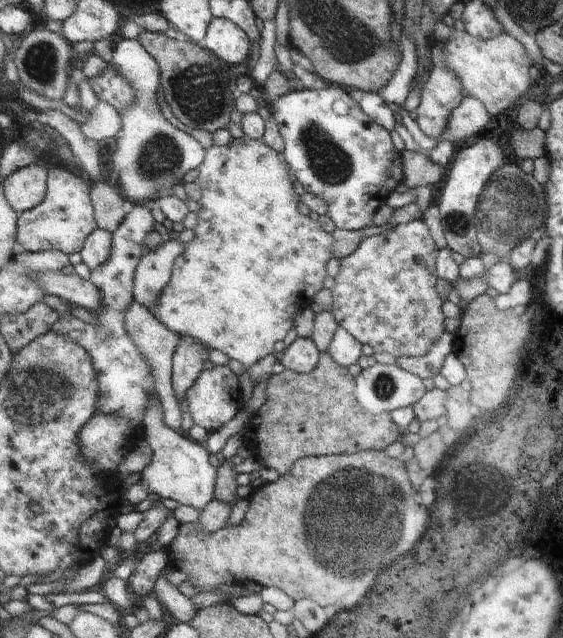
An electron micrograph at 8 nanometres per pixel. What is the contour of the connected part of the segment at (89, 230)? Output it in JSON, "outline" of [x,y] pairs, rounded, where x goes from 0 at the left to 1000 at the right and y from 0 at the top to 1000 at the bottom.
{"outline":[[[94,263],[85,270],[85,301],[80,315],[57,329],[32,339],[32,364],[27,376],[59,397],[110,393],[114,398],[142,397],[153,375],[174,359],[163,320],[162,287],[126,273],[123,263]]]}

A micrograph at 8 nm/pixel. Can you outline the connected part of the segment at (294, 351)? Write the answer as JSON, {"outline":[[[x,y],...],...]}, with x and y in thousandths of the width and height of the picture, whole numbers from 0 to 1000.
{"outline":[[[552,528],[528,530],[506,547],[499,567],[508,578],[549,586],[568,571],[570,556]]]}

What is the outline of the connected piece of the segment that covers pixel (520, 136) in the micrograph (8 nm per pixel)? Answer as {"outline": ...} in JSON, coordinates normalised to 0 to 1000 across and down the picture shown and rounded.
{"outline":[[[929,199],[911,201],[906,205],[906,230],[917,248],[943,248],[947,252],[970,243],[972,226],[968,226],[970,204],[959,201],[945,205]]]}

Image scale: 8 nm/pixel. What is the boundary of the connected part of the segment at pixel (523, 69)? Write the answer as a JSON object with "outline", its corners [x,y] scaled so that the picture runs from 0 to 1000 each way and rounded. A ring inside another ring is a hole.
{"outline":[[[810,47],[803,63],[790,72],[796,77],[798,105],[808,110],[822,129],[824,150],[837,149],[854,157],[872,182],[920,168],[933,155],[933,144],[940,141],[940,135],[947,135],[950,129],[940,119],[940,110],[950,99],[929,69],[904,53],[893,52],[876,63],[854,63],[833,55],[829,49]]]}

